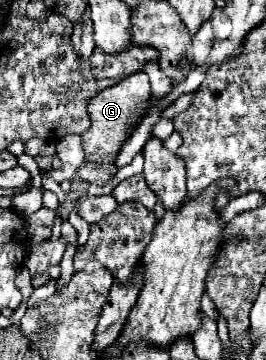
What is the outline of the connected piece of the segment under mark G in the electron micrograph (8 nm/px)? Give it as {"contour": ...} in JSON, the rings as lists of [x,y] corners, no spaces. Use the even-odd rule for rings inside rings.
{"contour":[[[141,70],[131,74],[129,78],[121,80],[119,84],[101,90],[95,98],[91,98],[91,102],[87,106],[87,112],[91,114],[91,126],[89,126],[89,130],[85,130],[81,134],[83,152],[85,152],[83,164],[77,170],[77,176],[81,180],[87,180],[91,184],[105,184],[107,180],[113,178],[113,174],[117,170],[115,168],[115,158],[117,158],[117,152],[121,150],[123,142],[129,136],[127,134],[129,124],[137,122],[139,116],[143,116],[149,98],[151,98],[149,80],[147,80],[147,74],[141,72]]]}

